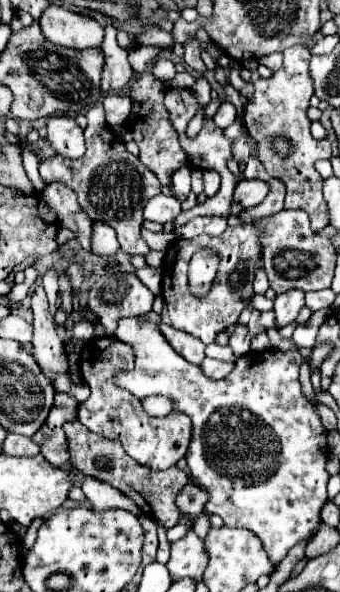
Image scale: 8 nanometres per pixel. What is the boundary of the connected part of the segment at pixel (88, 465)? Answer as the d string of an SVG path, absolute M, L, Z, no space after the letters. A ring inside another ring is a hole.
M80 420L66 422L62 428L64 428L64 434L68 438L70 464L74 464L74 468L78 468L86 476L98 478L98 480L108 482L110 486L122 490L126 496L130 496L138 504L140 510L144 510L154 520L162 522L166 528L172 528L178 522L180 510L176 508L174 500L176 500L178 492L188 484L188 476L184 470L168 468L162 472L154 472L146 466L138 466L138 462L132 460L122 450L118 440L108 440L108 438L102 438L102 436L90 432L88 428L84 428L84 424Z

